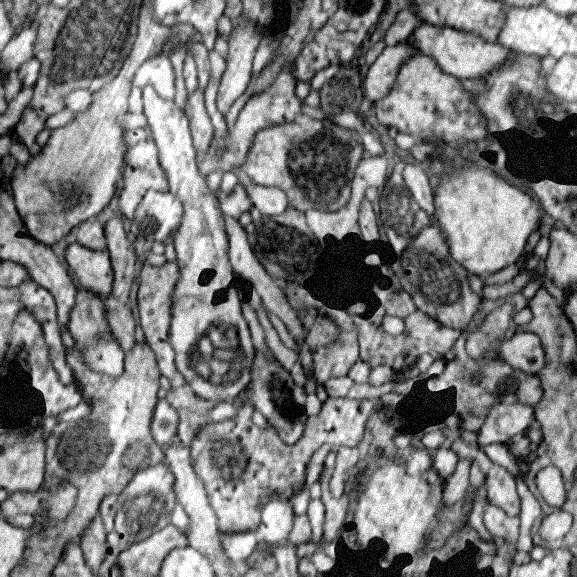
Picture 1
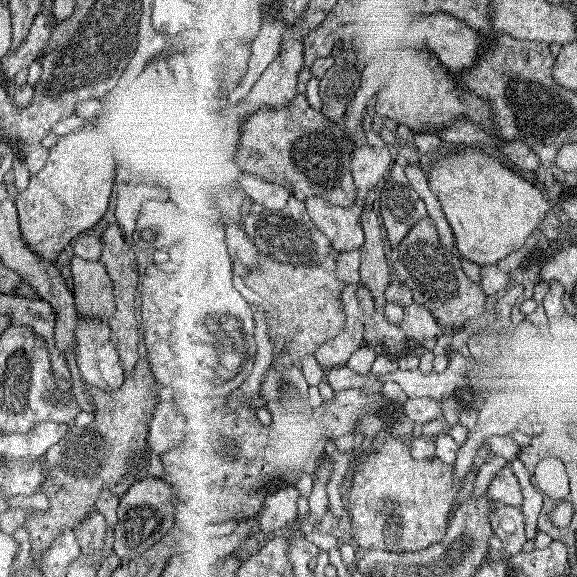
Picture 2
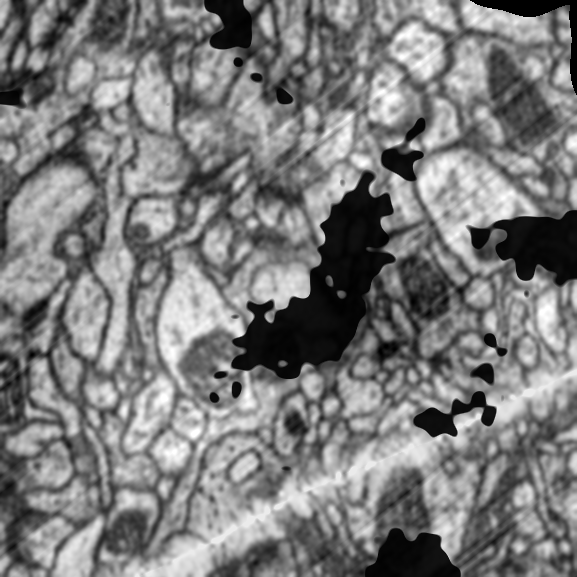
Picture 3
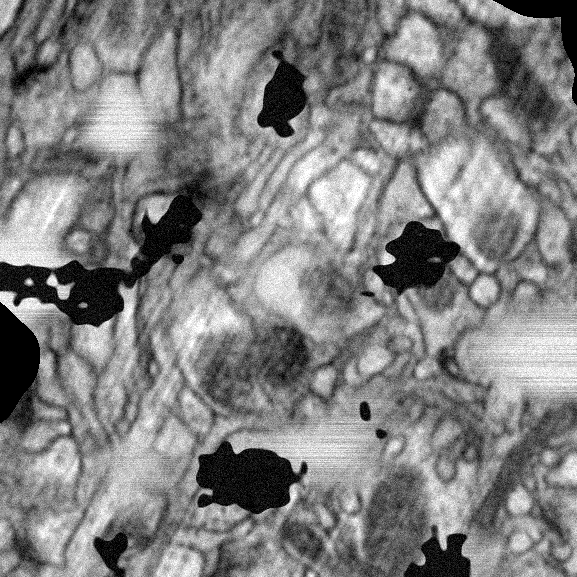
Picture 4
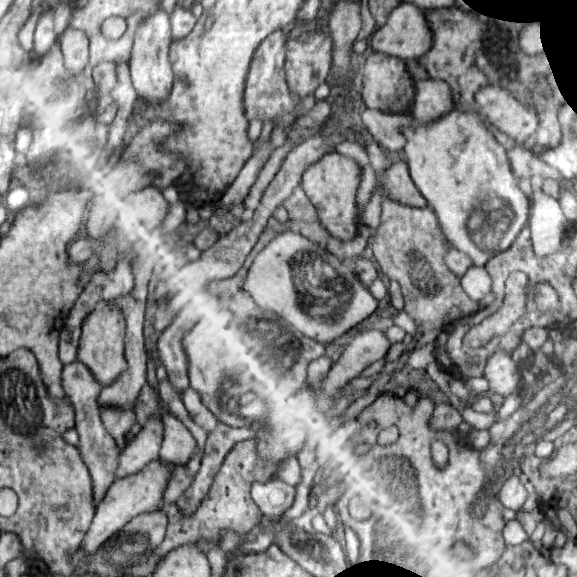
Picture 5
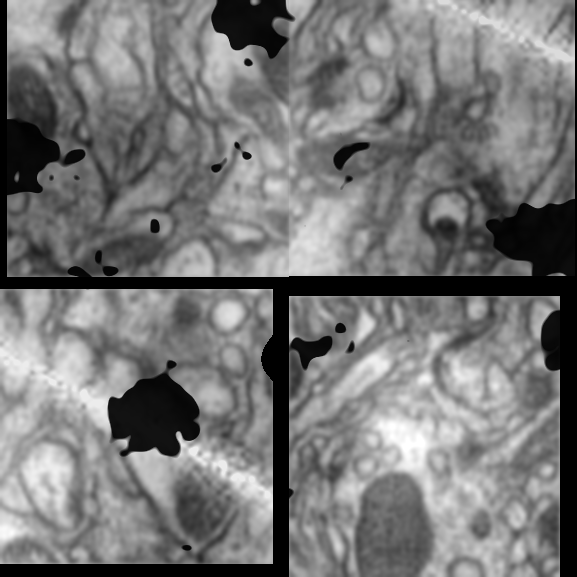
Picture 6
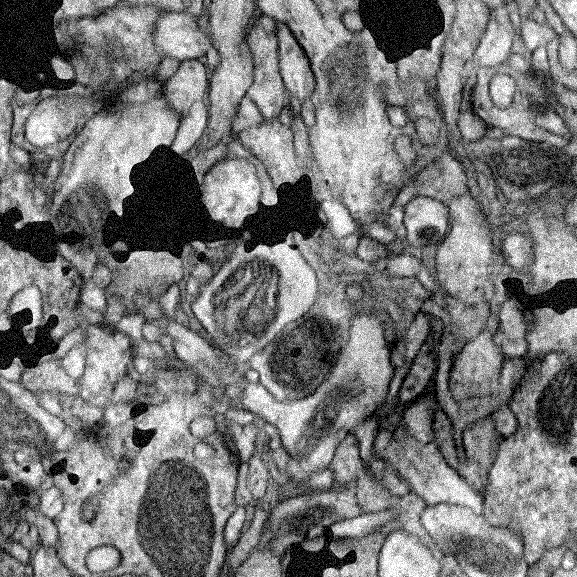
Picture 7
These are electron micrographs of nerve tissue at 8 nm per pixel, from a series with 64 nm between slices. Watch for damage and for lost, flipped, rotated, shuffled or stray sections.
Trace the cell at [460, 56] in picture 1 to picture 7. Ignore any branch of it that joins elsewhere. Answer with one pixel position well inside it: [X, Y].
[178, 35]

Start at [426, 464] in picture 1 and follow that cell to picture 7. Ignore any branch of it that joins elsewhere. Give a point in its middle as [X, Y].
[114, 414]

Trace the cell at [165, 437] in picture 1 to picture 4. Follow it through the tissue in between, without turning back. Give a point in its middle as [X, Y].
[156, 402]

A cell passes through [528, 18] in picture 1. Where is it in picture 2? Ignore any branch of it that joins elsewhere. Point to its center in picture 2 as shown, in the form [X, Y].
[528, 18]

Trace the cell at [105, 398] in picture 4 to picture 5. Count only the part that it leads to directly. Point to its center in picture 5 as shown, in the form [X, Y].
[114, 422]

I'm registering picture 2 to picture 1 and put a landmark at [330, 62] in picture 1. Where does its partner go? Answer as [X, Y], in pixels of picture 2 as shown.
[330, 54]

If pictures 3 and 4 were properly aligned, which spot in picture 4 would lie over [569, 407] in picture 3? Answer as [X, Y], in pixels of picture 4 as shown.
[562, 412]

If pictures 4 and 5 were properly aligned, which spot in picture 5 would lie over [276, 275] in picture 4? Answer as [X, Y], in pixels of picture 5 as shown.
[268, 267]

